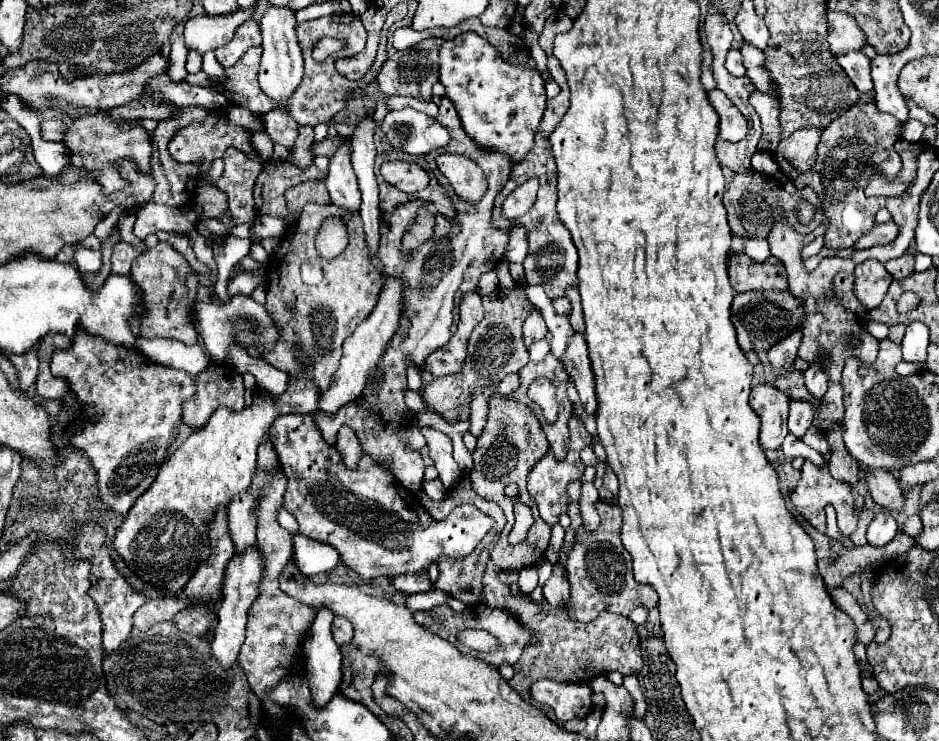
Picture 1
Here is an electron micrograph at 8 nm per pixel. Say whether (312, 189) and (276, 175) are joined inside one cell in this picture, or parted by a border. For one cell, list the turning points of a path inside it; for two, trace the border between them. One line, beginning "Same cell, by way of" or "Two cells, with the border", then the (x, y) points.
Two cells, with the border (283, 219), (288, 214), (286, 200), (284, 199), (284, 193), (291, 186), (296, 186), (297, 184), (300, 184), (301, 182), (310, 179), (324, 181)

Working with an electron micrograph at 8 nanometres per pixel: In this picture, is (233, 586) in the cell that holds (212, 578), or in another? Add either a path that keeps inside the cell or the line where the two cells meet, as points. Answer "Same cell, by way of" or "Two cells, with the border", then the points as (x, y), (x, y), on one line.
Two cells, with the border (210, 636), (214, 625), (218, 622), (217, 610), (220, 601), (222, 601), (222, 587), (227, 564), (234, 555)

